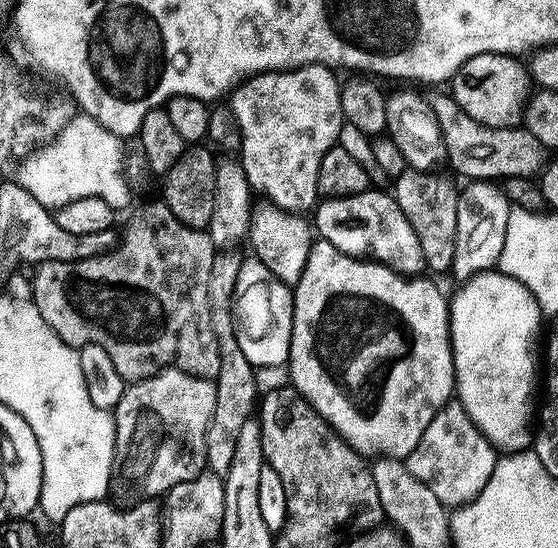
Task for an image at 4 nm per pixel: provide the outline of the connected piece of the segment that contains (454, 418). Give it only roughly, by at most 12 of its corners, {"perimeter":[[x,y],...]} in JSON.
{"perimeter":[[449,402],[406,463],[446,506],[490,482],[497,449]]}

